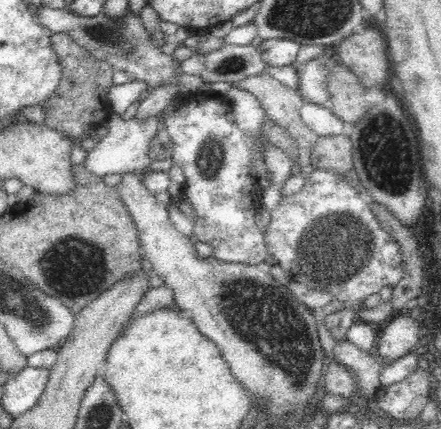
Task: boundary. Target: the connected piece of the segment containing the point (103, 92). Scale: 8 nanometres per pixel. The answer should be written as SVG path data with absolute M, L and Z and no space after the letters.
M56 33L50 40L53 41L54 52L60 60L62 71L59 87L54 91L54 95L40 104L46 110L44 124L70 139L82 139L82 135L91 127L90 125L100 125L112 112L107 95L108 90L114 86L112 83L114 67L106 63L99 64L92 55L64 33Z

